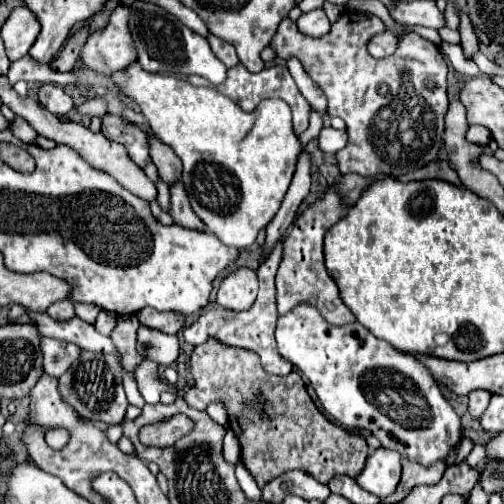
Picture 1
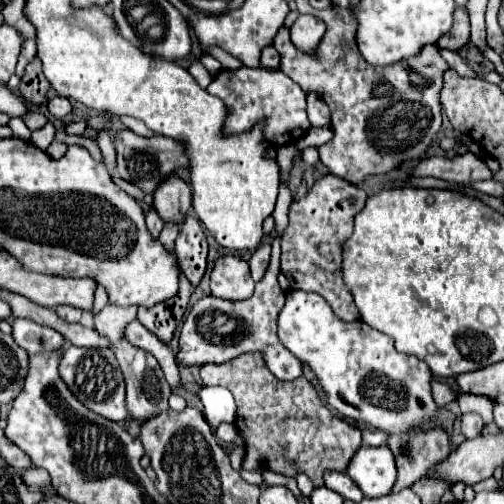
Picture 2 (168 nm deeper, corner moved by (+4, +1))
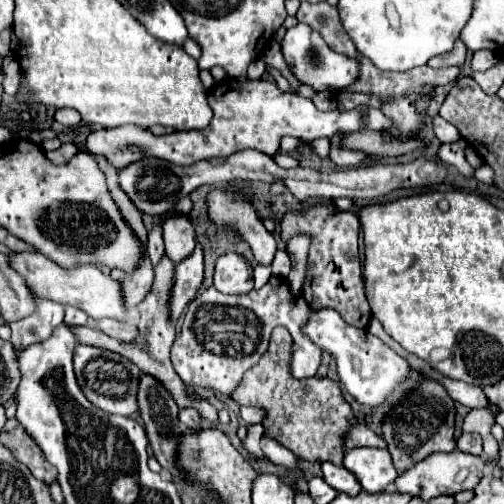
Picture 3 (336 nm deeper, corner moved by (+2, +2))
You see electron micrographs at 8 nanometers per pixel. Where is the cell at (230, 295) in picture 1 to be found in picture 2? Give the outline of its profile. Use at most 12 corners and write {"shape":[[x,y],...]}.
{"shape":[[225,255],[211,271],[211,295],[251,297],[247,261]]}

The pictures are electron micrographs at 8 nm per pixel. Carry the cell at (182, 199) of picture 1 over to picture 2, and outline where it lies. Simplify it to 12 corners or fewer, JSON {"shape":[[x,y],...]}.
{"shape":[[187,215],[175,253],[187,279],[199,285],[207,261],[201,223]]}

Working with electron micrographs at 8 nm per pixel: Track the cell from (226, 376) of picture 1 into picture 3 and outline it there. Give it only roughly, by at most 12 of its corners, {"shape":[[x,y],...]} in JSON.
{"shape":[[275,328],[233,400],[267,410],[265,436],[309,462],[343,462],[357,422],[333,380],[289,372]]}

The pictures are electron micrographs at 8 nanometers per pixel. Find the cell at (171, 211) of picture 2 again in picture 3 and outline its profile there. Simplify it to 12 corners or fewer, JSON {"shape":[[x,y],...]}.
{"shape":[[183,214],[163,222],[165,256],[179,264],[195,248],[195,230]]}

